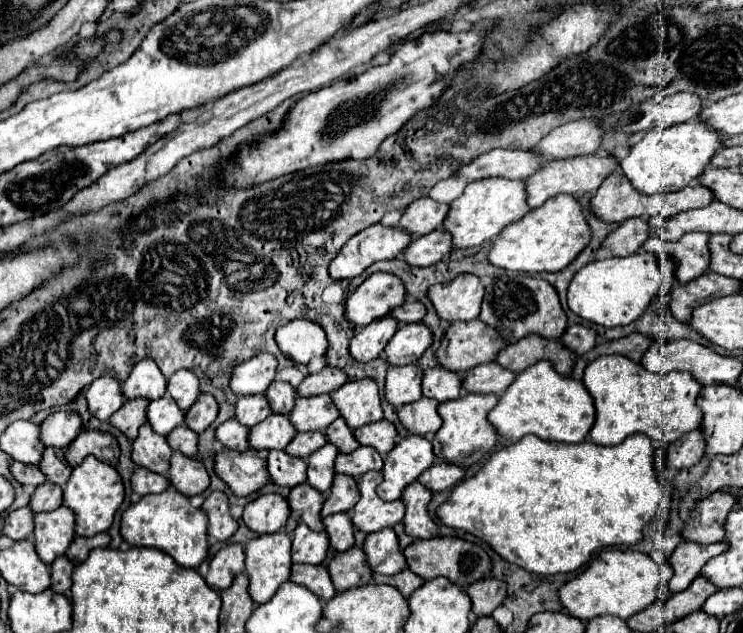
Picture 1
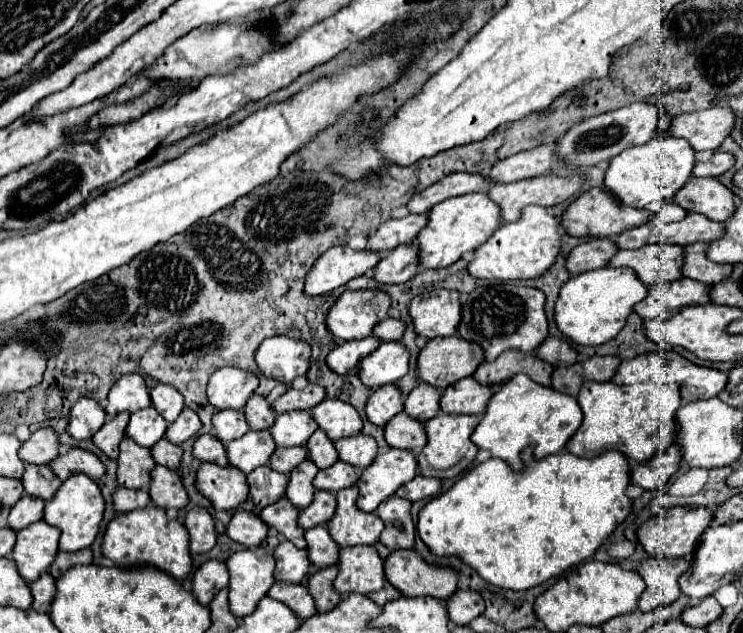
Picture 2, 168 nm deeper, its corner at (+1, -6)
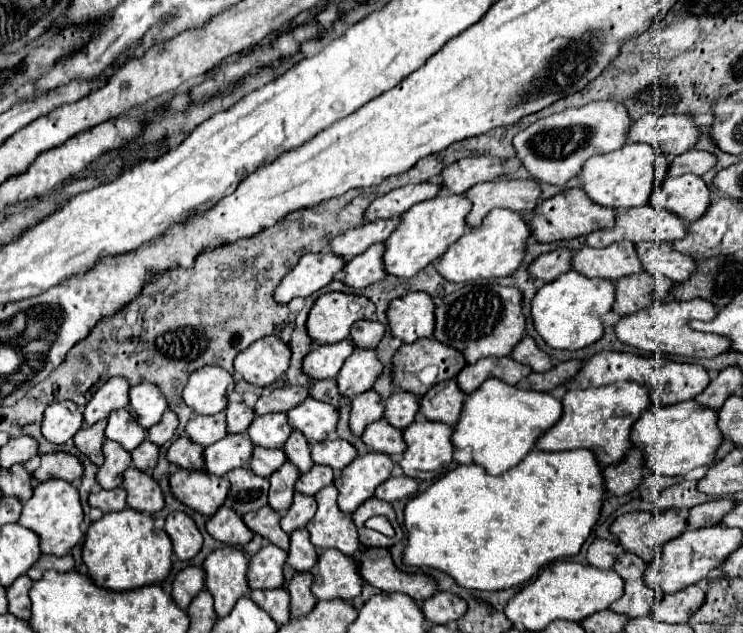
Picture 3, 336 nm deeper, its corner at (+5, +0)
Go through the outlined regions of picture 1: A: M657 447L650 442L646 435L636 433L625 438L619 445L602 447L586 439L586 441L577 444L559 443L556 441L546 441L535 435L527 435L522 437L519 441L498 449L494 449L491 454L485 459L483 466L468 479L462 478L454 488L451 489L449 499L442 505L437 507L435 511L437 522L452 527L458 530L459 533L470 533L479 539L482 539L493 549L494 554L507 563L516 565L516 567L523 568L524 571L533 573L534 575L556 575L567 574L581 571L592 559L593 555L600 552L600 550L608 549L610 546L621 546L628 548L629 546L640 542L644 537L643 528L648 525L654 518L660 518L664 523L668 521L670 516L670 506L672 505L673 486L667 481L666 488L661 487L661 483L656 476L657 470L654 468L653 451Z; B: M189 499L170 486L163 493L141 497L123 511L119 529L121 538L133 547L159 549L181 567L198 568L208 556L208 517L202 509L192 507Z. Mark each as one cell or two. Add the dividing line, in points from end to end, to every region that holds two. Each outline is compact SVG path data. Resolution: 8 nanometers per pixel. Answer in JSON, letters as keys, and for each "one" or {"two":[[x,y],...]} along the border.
{"A":"one","B":"one"}

